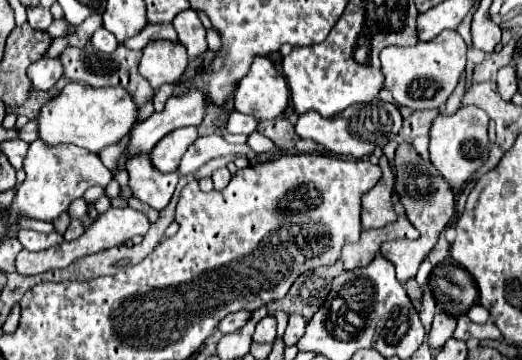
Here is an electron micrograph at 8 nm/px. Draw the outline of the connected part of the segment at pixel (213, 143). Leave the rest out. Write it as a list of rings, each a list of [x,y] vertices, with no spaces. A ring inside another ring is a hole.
[[[220,135],[198,137],[188,147],[188,151],[184,153],[182,163],[178,167],[178,173],[180,175],[192,175],[196,169],[200,169],[210,159],[222,157],[222,155],[230,155],[230,153],[234,153],[234,155],[246,155],[246,157],[252,157],[254,155],[248,145],[230,145]]]

